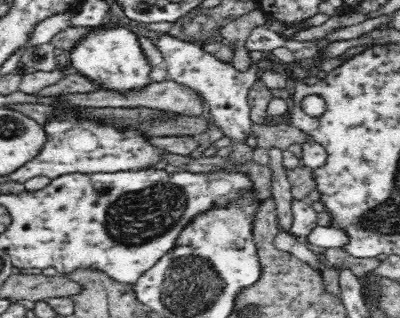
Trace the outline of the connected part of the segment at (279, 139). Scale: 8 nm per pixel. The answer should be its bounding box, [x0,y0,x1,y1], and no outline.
[251,123,314,152]

